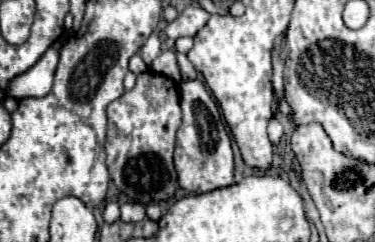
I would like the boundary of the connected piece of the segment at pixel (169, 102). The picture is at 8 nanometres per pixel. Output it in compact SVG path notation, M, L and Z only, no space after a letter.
M153 71L139 73L137 85L107 107L107 117L107 167L117 189L143 205L169 201L177 189L177 171L173 165L175 133L181 125L177 83Z

